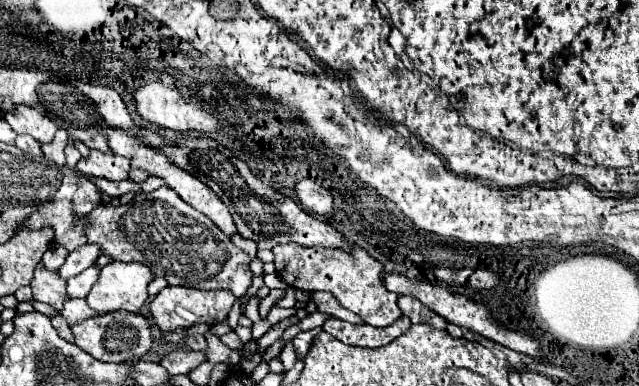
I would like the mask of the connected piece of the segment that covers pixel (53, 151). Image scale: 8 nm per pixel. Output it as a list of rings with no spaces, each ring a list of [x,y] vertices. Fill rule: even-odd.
[[[60,128],[54,136],[54,140],[50,144],[42,144],[42,152],[48,160],[52,160],[58,166],[64,166],[64,148],[68,144],[68,132],[64,128]]]

